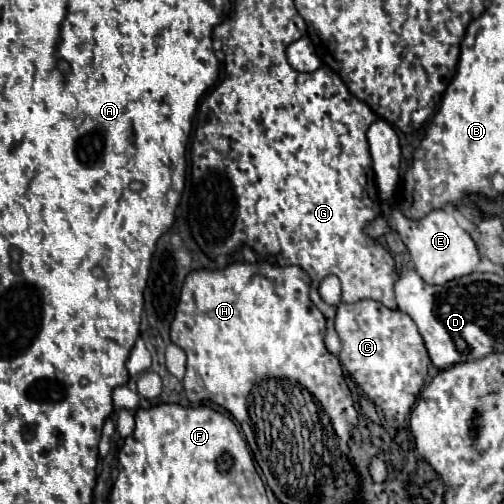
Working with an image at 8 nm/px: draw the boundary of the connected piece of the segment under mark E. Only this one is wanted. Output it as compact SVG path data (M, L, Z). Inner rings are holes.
M433 210L427 216L413 220L403 242L411 252L415 270L427 284L445 284L449 280L471 274L477 270L481 262L481 258L477 256L475 242L469 236L469 232L463 230L453 218L453 214L447 214L445 210Z

